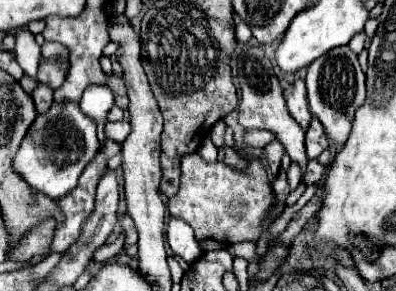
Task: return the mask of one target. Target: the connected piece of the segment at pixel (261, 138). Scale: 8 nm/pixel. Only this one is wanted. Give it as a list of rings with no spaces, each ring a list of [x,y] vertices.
[[[247,130],[247,134],[245,134],[245,142],[253,148],[263,148],[271,140],[275,140],[275,136],[273,136],[273,132],[267,132],[267,130]]]

